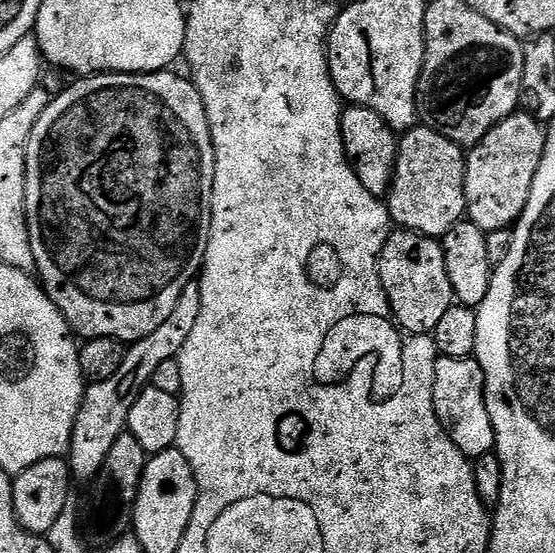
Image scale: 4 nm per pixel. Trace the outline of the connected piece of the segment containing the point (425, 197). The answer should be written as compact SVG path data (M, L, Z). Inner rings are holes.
M426 126L410 128L398 137L398 142L391 191L385 197L391 219L400 229L441 238L467 215L464 149Z

